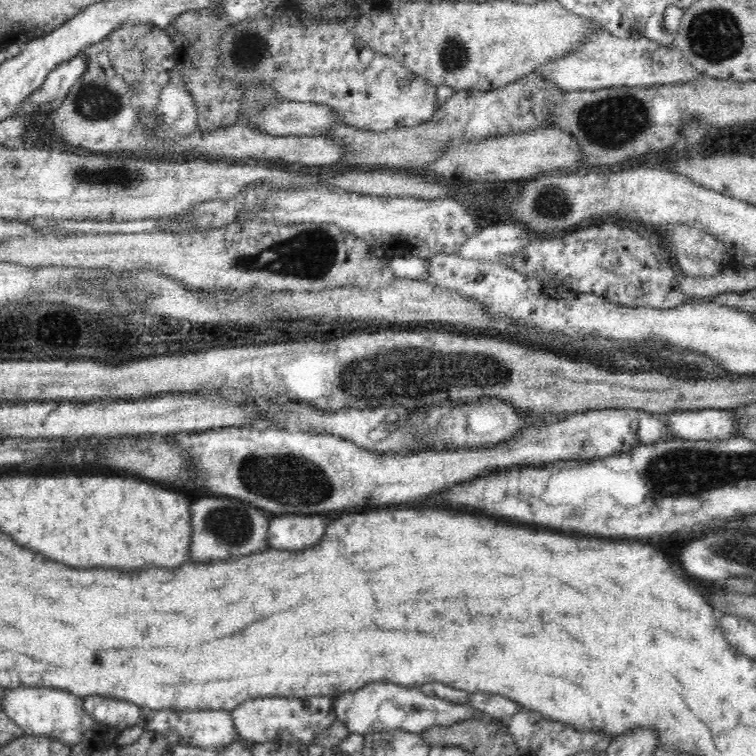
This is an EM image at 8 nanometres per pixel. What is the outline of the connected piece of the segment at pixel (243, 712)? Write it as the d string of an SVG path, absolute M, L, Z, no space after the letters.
M327 696L311 697L258 697L248 699L231 712L239 740L251 744L262 744L266 741L304 741L305 745L313 744L320 730L330 728L337 720L335 701Z

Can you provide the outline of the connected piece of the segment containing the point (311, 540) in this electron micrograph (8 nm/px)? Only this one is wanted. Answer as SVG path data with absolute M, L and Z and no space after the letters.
M318 513L276 515L269 520L267 542L272 548L286 548L290 552L294 552L294 548L310 548L310 544L318 544L318 536L326 532L326 524L330 524L330 518Z

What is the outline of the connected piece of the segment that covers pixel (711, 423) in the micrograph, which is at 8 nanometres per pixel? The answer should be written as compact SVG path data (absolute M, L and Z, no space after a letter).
M702 409L693 411L672 411L666 414L658 414L668 416L668 423L670 423L670 433L673 434L673 438L683 439L686 441L726 441L735 437L735 426L731 422L730 409Z

